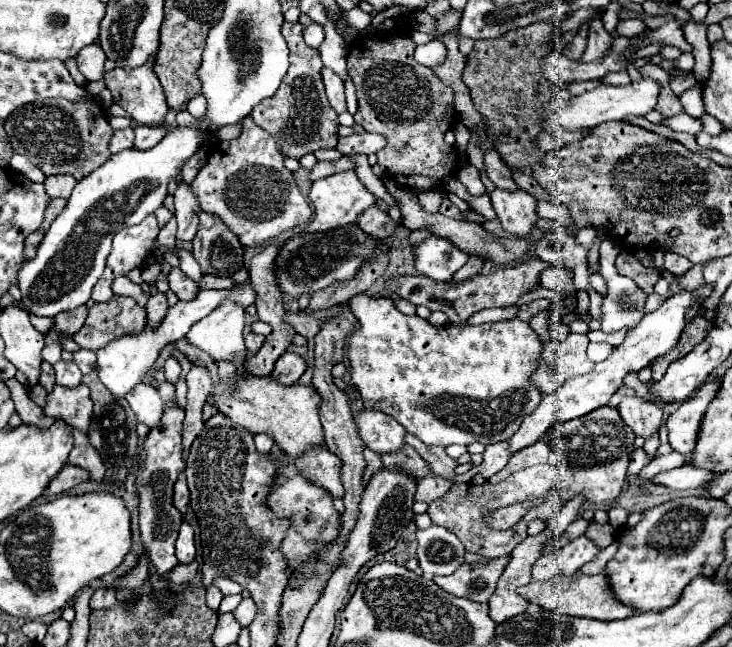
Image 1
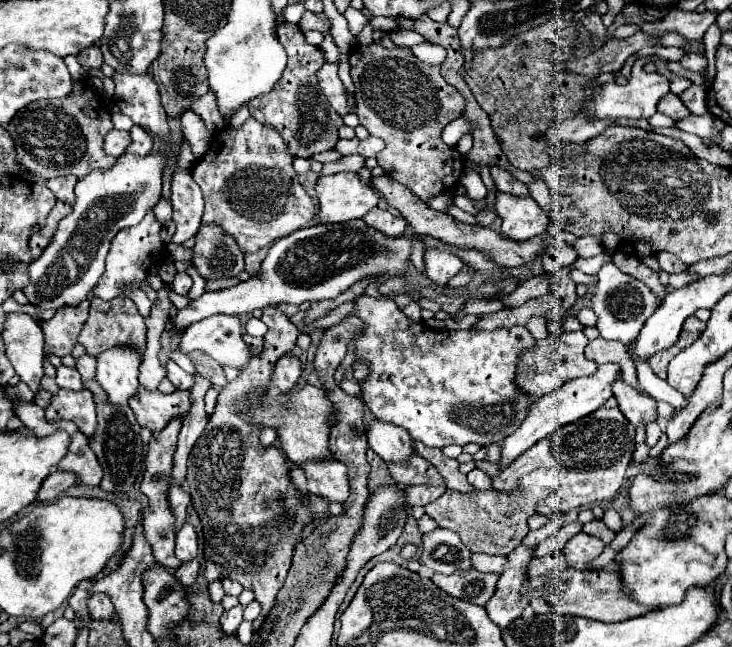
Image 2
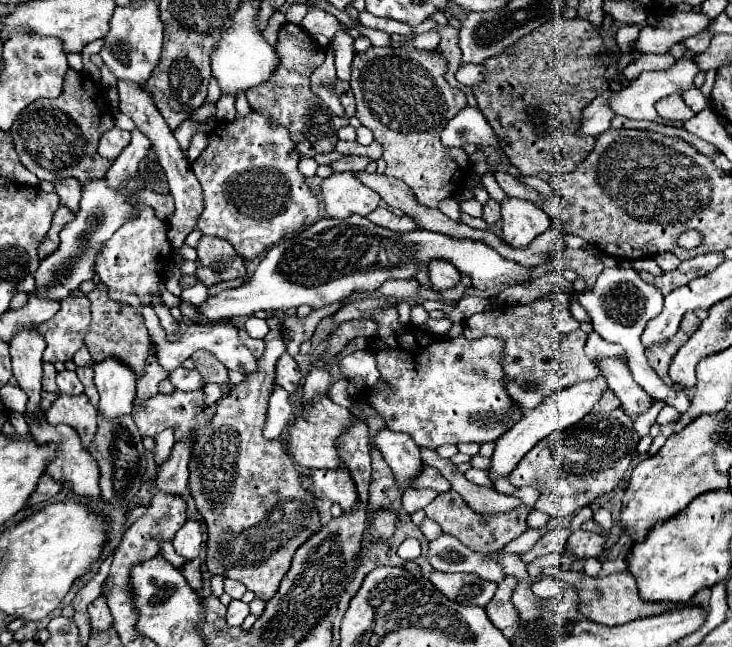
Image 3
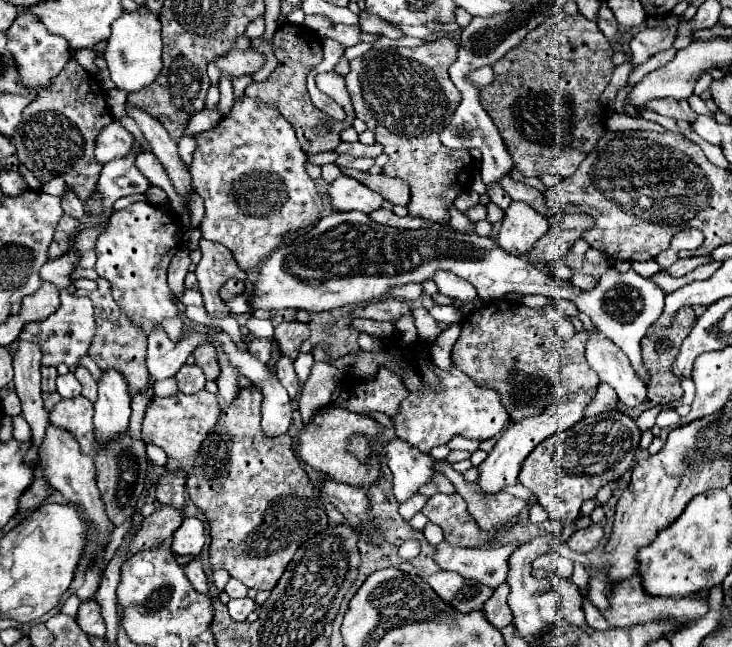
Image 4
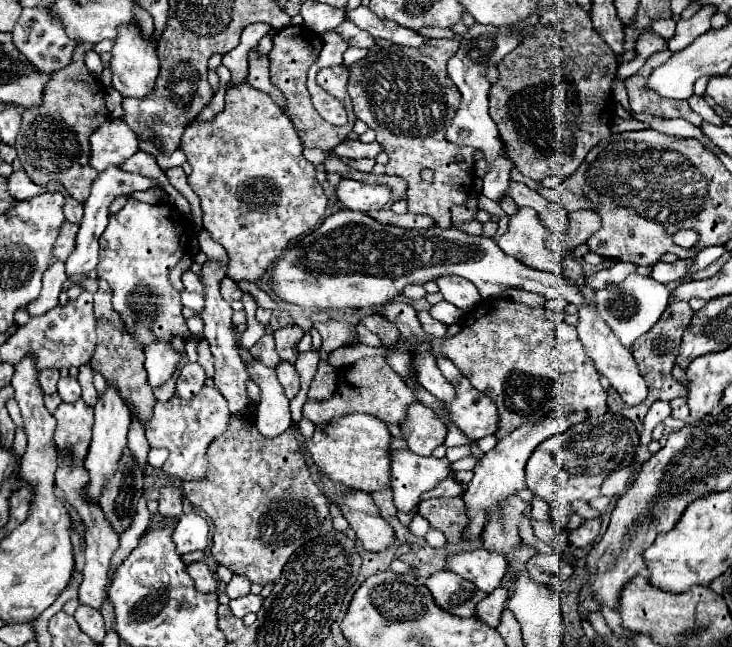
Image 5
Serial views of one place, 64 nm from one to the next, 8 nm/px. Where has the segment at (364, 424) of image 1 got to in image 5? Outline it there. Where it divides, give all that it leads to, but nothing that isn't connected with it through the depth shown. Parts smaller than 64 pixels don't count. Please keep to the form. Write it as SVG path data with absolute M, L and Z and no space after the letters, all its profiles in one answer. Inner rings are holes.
M410 450L392 452L392 492L400 512L416 514L420 496L436 488L452 472L450 460L434 456L418 456Z

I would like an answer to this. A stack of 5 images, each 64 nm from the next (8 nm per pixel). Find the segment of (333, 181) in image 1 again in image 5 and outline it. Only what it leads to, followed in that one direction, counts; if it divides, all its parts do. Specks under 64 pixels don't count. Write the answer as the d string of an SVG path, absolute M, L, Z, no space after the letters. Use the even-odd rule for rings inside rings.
M342 180L336 188L338 200L348 210L380 210L392 200L392 190L384 184L364 184L356 180Z

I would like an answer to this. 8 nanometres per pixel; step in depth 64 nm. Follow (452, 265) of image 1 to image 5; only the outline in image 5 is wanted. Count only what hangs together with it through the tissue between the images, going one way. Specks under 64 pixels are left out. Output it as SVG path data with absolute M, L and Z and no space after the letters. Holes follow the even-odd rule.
M442 276L436 282L440 286L444 300L448 300L450 304L454 304L456 308L460 308L464 312L472 310L476 304L482 302L476 286L472 286L472 282L460 278L460 276Z

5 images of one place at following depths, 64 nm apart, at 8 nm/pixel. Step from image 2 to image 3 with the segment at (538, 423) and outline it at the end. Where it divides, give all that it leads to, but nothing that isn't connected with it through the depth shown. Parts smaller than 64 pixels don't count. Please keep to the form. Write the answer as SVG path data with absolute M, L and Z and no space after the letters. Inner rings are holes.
M598 376L596 380L592 382L580 382L576 386L570 386L568 390L560 390L560 394L552 394L552 398L544 400L542 406L538 406L536 410L528 412L522 416L520 422L516 422L508 434L500 436L496 440L496 448L494 448L494 454L490 458L490 468L486 470L488 472L488 478L490 482L494 484L498 478L508 478L512 474L512 470L518 466L518 462L540 442L544 440L546 436L550 436L552 432L558 432L558 430L564 430L576 422L580 422L590 410L592 406L600 400L602 392L608 388L608 384L604 382L602 376Z

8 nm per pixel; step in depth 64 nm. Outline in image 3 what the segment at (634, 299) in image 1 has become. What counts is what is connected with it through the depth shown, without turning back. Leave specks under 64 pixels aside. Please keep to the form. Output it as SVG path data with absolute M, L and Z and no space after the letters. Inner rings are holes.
M604 268L604 272L598 276L596 284L588 290L582 292L578 296L580 306L588 312L588 316L592 318L592 326L594 330L606 340L606 342L614 342L620 344L626 350L626 360L630 366L630 372L634 376L634 380L657 401L664 401L670 406L674 406L680 414L684 414L690 406L690 400L686 398L684 392L676 392L672 388L666 386L664 382L660 382L660 378L656 378L656 372L648 366L646 356L644 356L644 346L640 342L640 336L644 332L644 326L656 318L662 310L664 304L664 296L656 286L646 284L640 274L636 274L634 268Z

